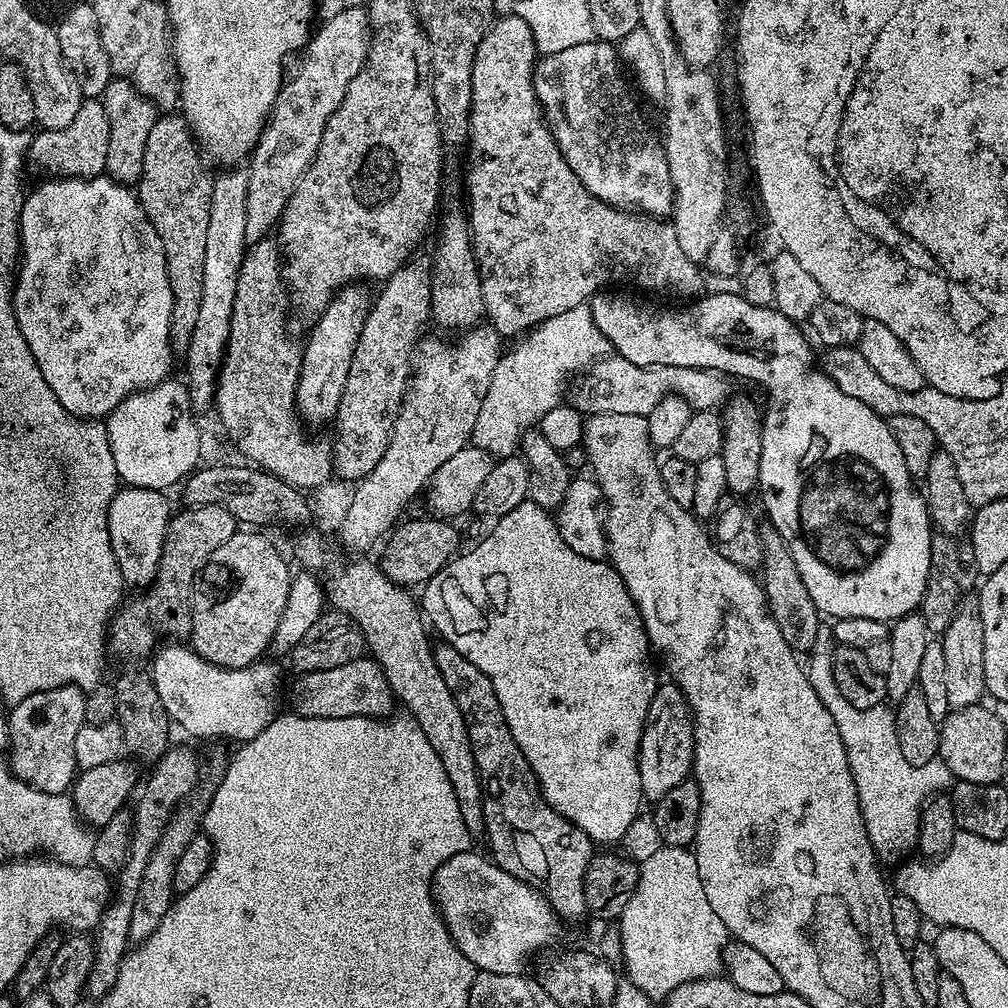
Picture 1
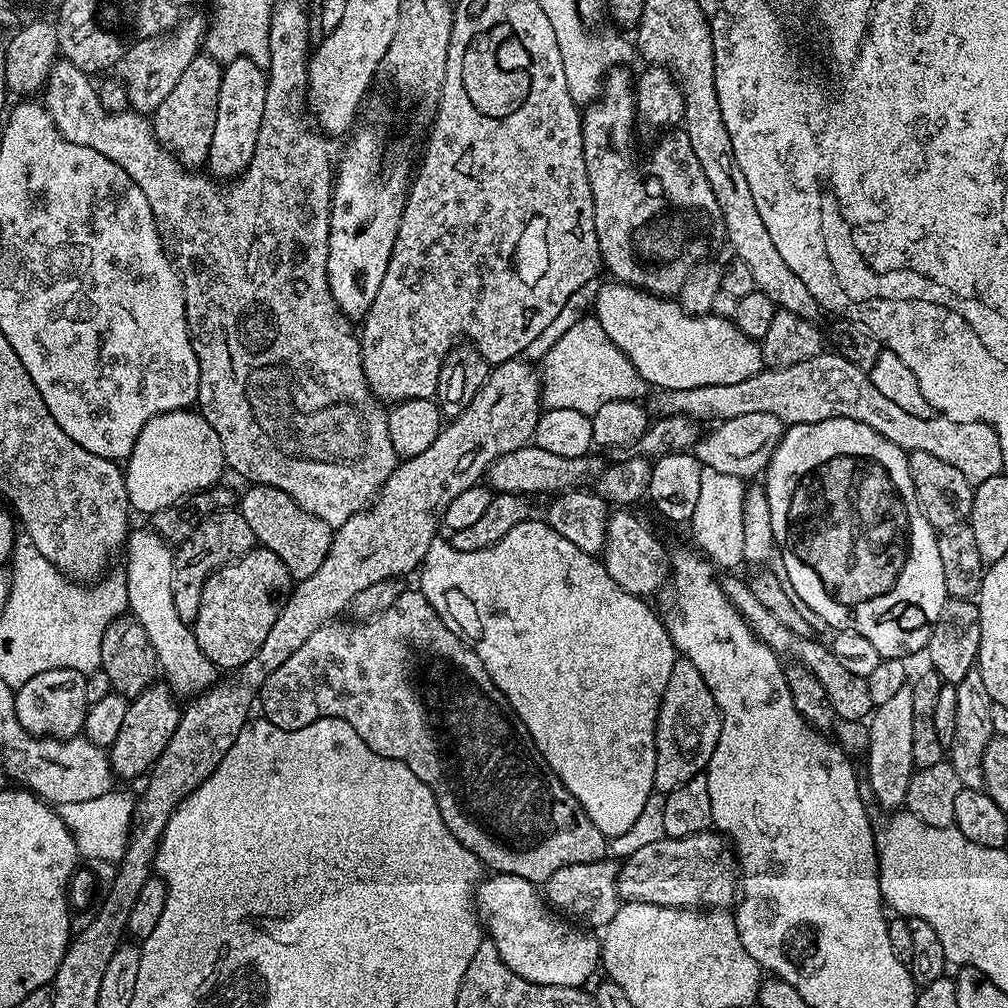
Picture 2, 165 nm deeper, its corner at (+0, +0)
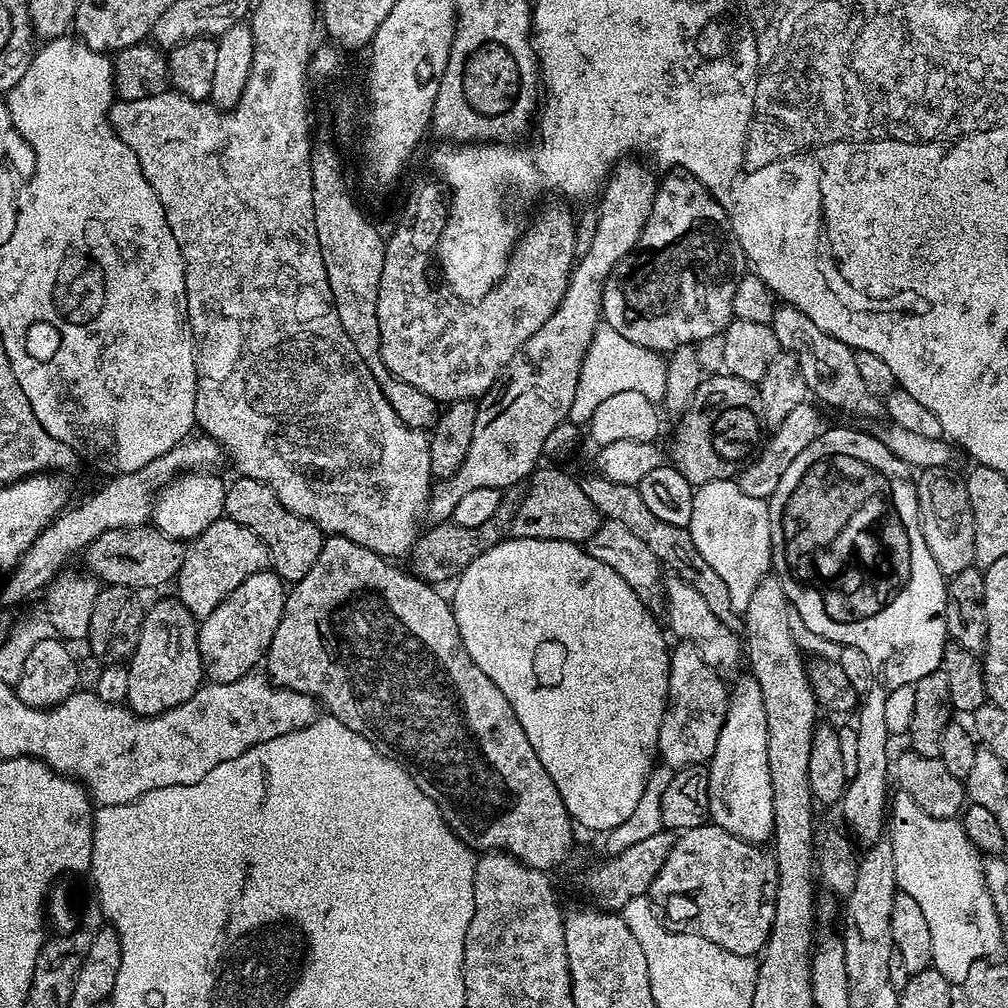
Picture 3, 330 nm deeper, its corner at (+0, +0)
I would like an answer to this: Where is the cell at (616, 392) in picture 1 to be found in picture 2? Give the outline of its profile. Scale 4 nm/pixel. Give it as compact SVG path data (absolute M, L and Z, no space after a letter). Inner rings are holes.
M824 350L820 355L810 358L806 362L798 362L794 366L785 368L765 367L763 372L754 374L742 382L730 382L718 386L694 386L694 390L663 390L657 391L651 397L651 411L657 417L663 416L688 416L694 421L712 420L708 422L719 422L738 418L742 414L774 414L786 426L794 424L813 424L829 420L835 416L850 418L854 422L862 422L870 426L870 430L878 430L882 438L894 442L894 446L903 448L905 453L914 450L926 450L926 454L934 454L934 458L942 458L942 462L950 462L971 484L978 485L986 482L986 478L994 478L1005 471L1002 462L1002 446L998 446L998 434L989 424L982 422L954 422L950 418L933 414L928 418L917 418L914 414L906 414L895 402L889 402L878 390L874 390L874 382L866 372L863 372L854 362L846 362L846 358L836 355L835 351Z

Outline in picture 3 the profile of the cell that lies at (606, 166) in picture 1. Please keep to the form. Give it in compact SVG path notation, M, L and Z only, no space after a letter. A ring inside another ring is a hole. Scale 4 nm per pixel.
M668 174L664 181L660 180L656 197L652 203L652 212L648 216L646 226L642 230L636 247L628 256L623 256L618 262L618 266L614 266L614 270L606 278L606 286L602 294L602 313L603 323L614 326L614 330L618 330L618 334L622 334L622 338L626 338L630 342L634 342L643 348L649 348L651 352L661 354L671 354L675 348L681 348L687 344L693 346L699 345L700 341L708 340L712 336L718 336L728 327L729 322L733 320L732 307L734 306L734 290L738 286L741 276L746 271L745 261L742 259L742 253L739 244L730 235L728 226L728 215L722 210L719 202L710 195L702 186L702 182L698 182L693 176L687 174Z

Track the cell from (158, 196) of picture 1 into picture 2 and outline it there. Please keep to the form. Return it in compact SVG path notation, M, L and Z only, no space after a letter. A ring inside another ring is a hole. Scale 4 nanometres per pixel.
M201 54L182 70L174 90L166 94L162 106L151 113L150 123L156 140L186 168L207 165L210 142L214 142L214 122L218 118L218 90L222 86L223 67L214 58Z

